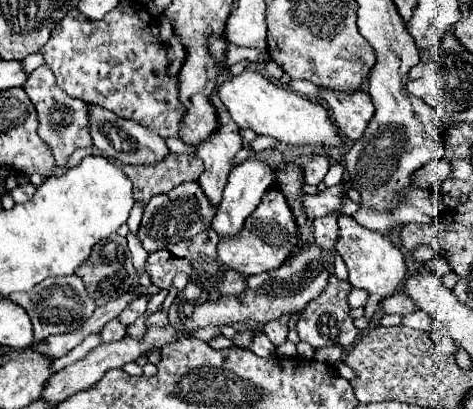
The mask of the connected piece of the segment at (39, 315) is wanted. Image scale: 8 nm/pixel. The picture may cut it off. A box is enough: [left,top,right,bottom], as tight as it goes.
[10,274,96,342]

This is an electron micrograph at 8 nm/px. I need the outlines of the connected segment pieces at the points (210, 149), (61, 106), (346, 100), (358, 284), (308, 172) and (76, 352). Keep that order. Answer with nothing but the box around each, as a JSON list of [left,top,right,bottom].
[[196,68,242,206],[22,66,92,166],[322,90,374,142],[336,216,406,322],[290,154,330,184],[54,334,102,372]]

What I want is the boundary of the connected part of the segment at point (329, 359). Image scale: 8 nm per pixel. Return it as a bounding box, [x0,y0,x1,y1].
[314,346,344,364]

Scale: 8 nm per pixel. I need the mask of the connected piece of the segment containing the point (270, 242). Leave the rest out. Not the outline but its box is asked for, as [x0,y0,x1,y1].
[218,188,298,276]

